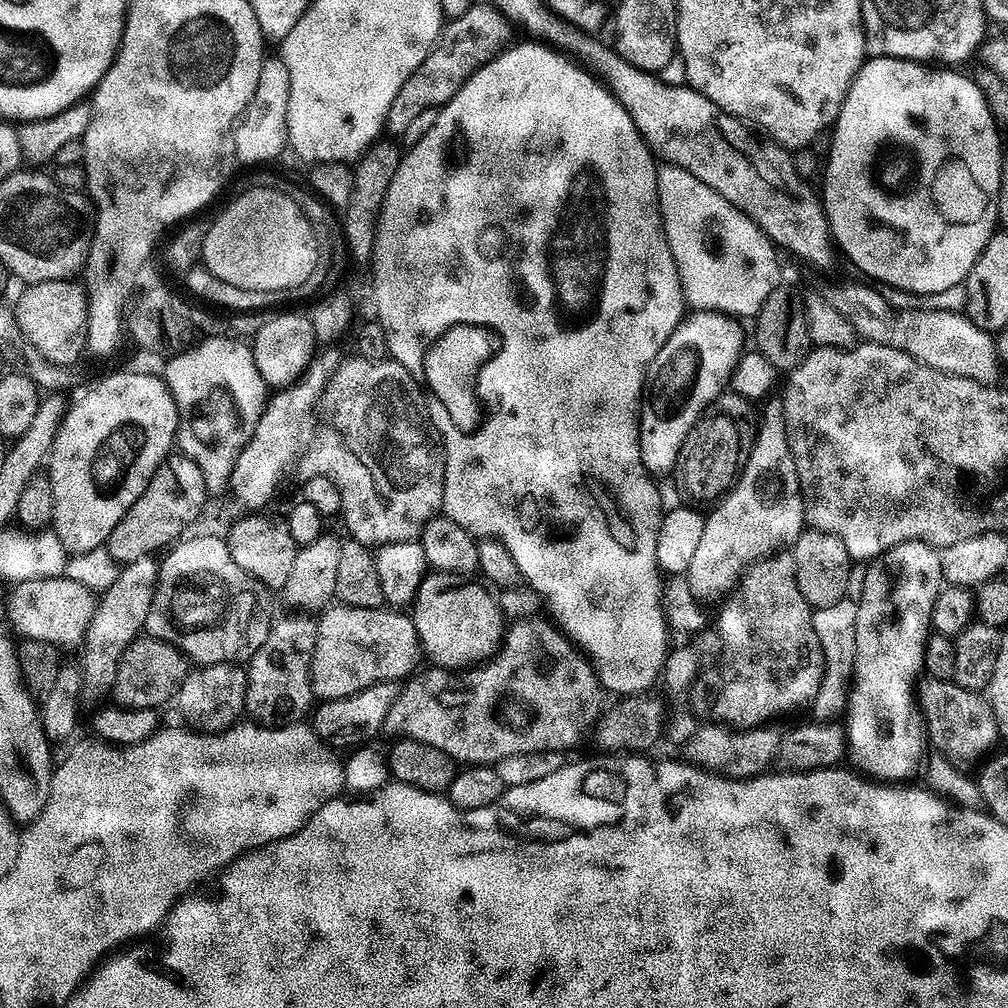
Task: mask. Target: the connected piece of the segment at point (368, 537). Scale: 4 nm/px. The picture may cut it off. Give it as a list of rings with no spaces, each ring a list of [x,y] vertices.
[[[352,354],[341,361],[341,364],[332,376],[332,381],[328,383],[324,391],[324,397],[320,399],[318,405],[319,419],[328,420],[324,425],[317,427],[314,432],[314,439],[309,443],[305,453],[298,461],[300,468],[301,481],[309,480],[315,476],[330,478],[334,486],[338,486],[338,494],[342,494],[342,521],[348,527],[347,535],[351,539],[357,540],[359,544],[369,546],[379,546],[390,542],[406,542],[407,540],[417,539],[420,531],[426,526],[426,522],[434,514],[439,513],[444,506],[444,442],[440,438],[440,431],[434,426],[430,418],[428,409],[428,399],[424,396],[424,390],[418,381],[402,366],[397,360],[391,358],[382,362],[366,362],[366,358]]]

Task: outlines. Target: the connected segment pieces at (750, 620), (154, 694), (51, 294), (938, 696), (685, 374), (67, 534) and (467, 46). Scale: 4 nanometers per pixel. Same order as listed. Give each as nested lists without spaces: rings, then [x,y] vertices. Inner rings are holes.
[[[781,550],[749,565],[722,605],[724,625],[718,631],[724,643],[724,669],[709,684],[707,675],[701,674],[690,689],[705,717],[735,728],[757,728],[799,704],[811,703],[822,682],[824,655],[814,634],[813,608],[798,590],[791,551]]]
[[[141,634],[135,642],[128,647],[126,654],[122,654],[118,674],[114,685],[114,693],[121,705],[130,708],[155,708],[167,700],[171,701],[180,691],[183,683],[190,673],[190,661],[187,656],[180,653],[173,644],[162,642],[158,638]]]
[[[51,280],[29,284],[14,301],[18,326],[31,345],[50,362],[75,365],[86,352],[88,296],[83,283],[71,280]]]
[[[925,675],[923,679],[915,685],[914,697],[918,711],[924,718],[926,736],[931,745],[933,742],[939,753],[956,762],[972,760],[980,755],[983,757],[989,751],[987,748],[998,740],[996,715],[992,713],[992,705],[979,691],[958,686],[953,679],[935,680],[930,675]]]
[[[693,311],[685,317],[683,323],[666,338],[666,346],[658,350],[654,362],[648,364],[644,378],[644,391],[640,398],[640,457],[645,469],[653,477],[660,478],[671,473],[678,462],[678,454],[682,442],[686,442],[686,434],[699,422],[708,405],[722,395],[729,387],[734,366],[746,351],[744,332],[740,329],[741,321],[723,312]]]
[[[112,372],[67,405],[46,461],[46,475],[54,490],[51,527],[69,554],[107,545],[114,526],[138,502],[154,470],[173,451],[179,427],[167,384],[148,372]]]
[[[473,3],[466,14],[449,19],[446,24],[446,31],[440,39],[433,44],[428,52],[428,57],[402,82],[402,90],[398,90],[398,98],[390,102],[388,111],[387,131],[393,132],[396,138],[403,137],[406,126],[410,126],[411,120],[422,110],[437,110],[444,107],[462,90],[462,86],[480,67],[488,64],[495,56],[499,56],[505,48],[509,47],[508,40],[509,23],[504,15],[489,3]]]

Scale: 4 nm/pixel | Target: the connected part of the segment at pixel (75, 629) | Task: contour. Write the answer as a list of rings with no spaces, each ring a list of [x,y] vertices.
[[[66,575],[21,580],[13,588],[16,589],[12,592],[10,624],[21,637],[50,642],[61,650],[79,649],[83,645],[88,627],[96,614],[97,593],[82,586],[82,582],[74,582]]]

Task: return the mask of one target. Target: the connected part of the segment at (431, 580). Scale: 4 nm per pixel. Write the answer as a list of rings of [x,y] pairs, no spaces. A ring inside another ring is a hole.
[[[429,571],[424,577],[422,586],[418,586],[416,599],[410,605],[410,615],[416,633],[420,639],[420,647],[423,655],[428,656],[437,668],[450,668],[463,670],[473,667],[494,656],[500,646],[506,631],[506,617],[500,610],[500,601],[495,595],[487,592],[489,589],[483,583],[480,584],[456,584],[448,588],[449,573]]]

